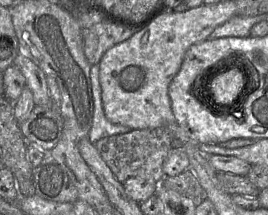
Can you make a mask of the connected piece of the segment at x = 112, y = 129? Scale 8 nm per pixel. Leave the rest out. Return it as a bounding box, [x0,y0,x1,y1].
[88,64,132,144]

